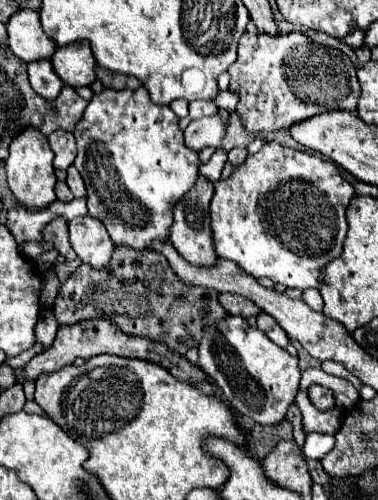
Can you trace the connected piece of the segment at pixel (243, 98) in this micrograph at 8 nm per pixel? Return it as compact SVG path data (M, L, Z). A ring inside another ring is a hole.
M299 31L277 37L245 33L239 41L237 61L229 67L229 75L229 91L239 95L235 111L247 133L275 133L319 113L337 109L355 111L361 95L351 59L341 49L315 43Z

